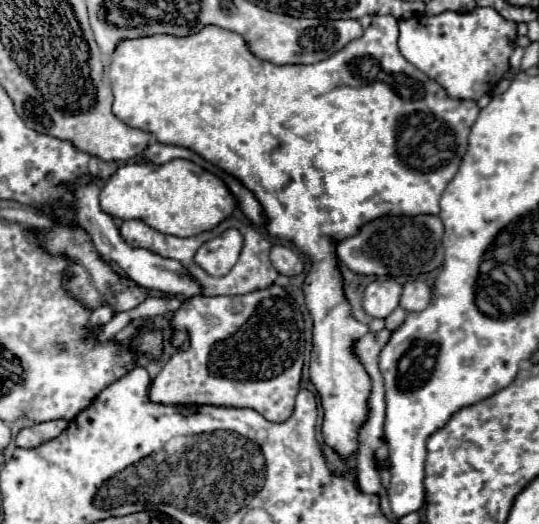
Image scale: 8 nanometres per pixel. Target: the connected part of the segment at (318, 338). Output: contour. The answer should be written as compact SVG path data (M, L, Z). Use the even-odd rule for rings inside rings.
M373 16L373 22L363 30L363 36L357 38L357 40L351 40L351 44L341 48L337 54L333 54L333 56L329 56L321 62L309 64L309 66L277 66L277 64L271 64L271 62L265 62L265 60L257 60L247 50L245 40L239 34L217 28L217 26L205 26L195 36L187 36L187 38L175 38L175 36L159 34L159 36L123 40L123 42L119 42L119 46L113 54L113 62L107 70L107 76L109 76L111 86L113 86L113 96L115 96L113 114L119 120L123 120L131 128L151 132L157 142L191 148L199 156L203 156L207 162L211 162L213 166L235 176L261 202L267 232L275 238L293 242L303 254L309 256L311 270L307 272L307 278L305 278L305 284L303 284L305 304L307 304L307 310L313 318L313 348L311 348L309 376L311 376L313 386L319 392L321 406L323 406L323 426L321 426L323 440L343 460L347 460L359 448L359 428L369 418L367 400L369 400L369 392L371 392L371 380L369 380L369 374L365 372L363 364L357 360L357 352L355 352L355 342L361 336L365 336L369 332L369 328L353 318L351 304L349 304L349 300L345 298L345 292L343 292L343 276L341 276L341 270L339 270L339 260L337 260L335 248L341 240L355 236L361 230L361 224L367 224L369 220L375 220L377 216L439 214L441 192L445 190L449 180L453 180L453 176L457 174L457 168L463 160L463 152L465 152L463 150L463 134L465 134L465 148L467 148L469 128L475 124L475 120L479 116L479 106L477 106L475 100L457 100L457 98L447 96L447 92L433 78L425 76L411 62L403 60L403 56L397 48L397 36L399 36L399 30L397 30L397 20L393 16Z

